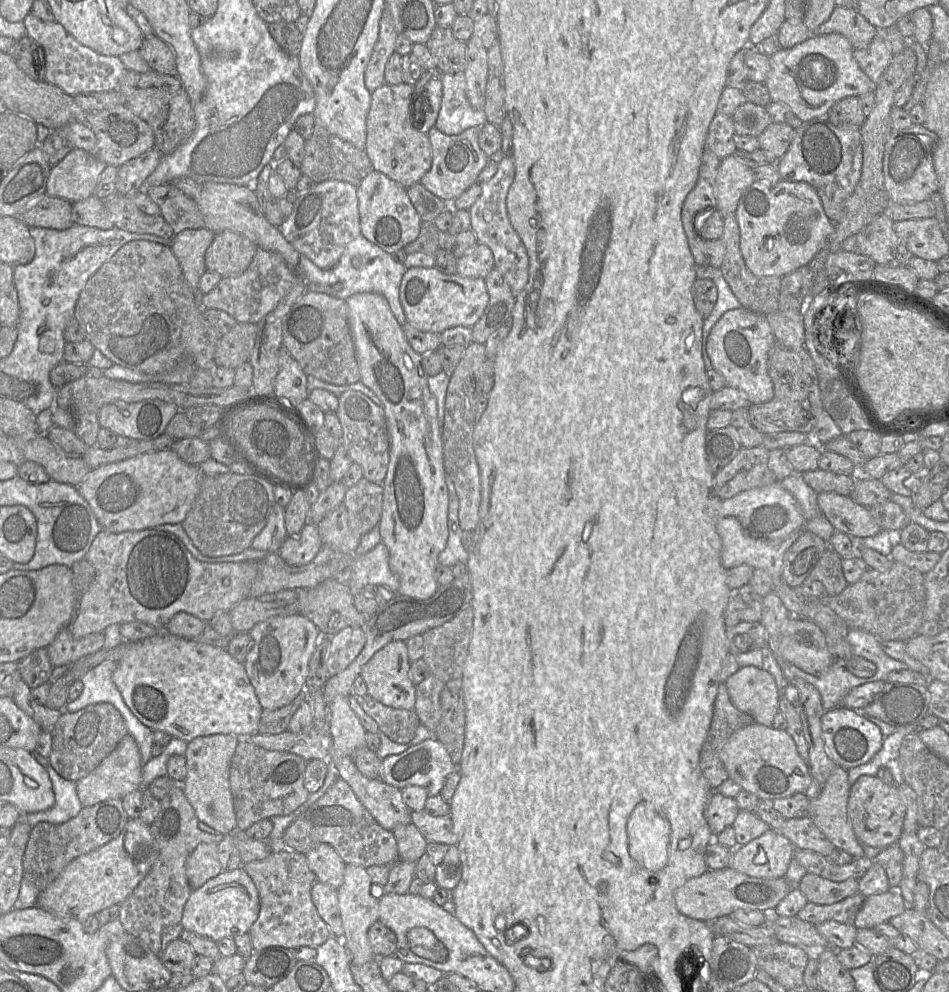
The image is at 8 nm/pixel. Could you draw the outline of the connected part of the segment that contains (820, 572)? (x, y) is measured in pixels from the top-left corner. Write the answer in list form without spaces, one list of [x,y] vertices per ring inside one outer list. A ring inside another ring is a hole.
[[[830,547],[822,554],[802,585],[815,580],[822,582],[825,593],[829,596],[838,595],[848,585],[843,574],[842,557]]]

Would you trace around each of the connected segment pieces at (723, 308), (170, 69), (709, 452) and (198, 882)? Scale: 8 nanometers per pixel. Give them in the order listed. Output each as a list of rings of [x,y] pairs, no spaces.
[[[717,275],[717,277],[714,277],[712,280],[717,286],[718,298],[713,310],[708,317],[704,319],[702,331],[702,357],[707,371],[713,369],[713,365],[708,356],[706,347],[707,339],[711,329],[726,311],[737,309],[742,306],[740,301],[732,292],[723,275]]]
[[[158,36],[144,37],[138,52],[152,70],[164,75],[177,76],[175,53]]]
[[[731,424],[724,428],[707,431],[705,450],[711,473],[717,474],[741,448],[738,431]]]
[[[201,843],[189,855],[186,861],[186,875],[192,891],[223,871],[217,850],[216,843]]]

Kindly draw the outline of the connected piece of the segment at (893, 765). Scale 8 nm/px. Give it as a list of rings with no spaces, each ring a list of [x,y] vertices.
[[[917,726],[895,728],[896,730],[884,738],[881,749],[865,764],[847,769],[848,780],[852,786],[855,781],[862,775],[877,775],[881,767],[890,770],[896,784],[905,782],[899,750],[902,740],[908,734],[914,733]]]

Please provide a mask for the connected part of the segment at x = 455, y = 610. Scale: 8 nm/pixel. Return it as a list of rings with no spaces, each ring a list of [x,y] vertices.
[[[470,575],[454,578],[446,585],[439,585],[436,592],[428,599],[416,600],[411,597],[396,594],[395,597],[383,605],[379,605],[376,612],[368,617],[362,629],[366,635],[366,642],[356,659],[341,673],[330,677],[323,687],[324,699],[329,704],[337,696],[349,696],[352,693],[352,685],[360,675],[363,666],[372,656],[392,641],[407,641],[415,635],[441,626],[452,620],[460,612],[471,607],[472,583]]]

